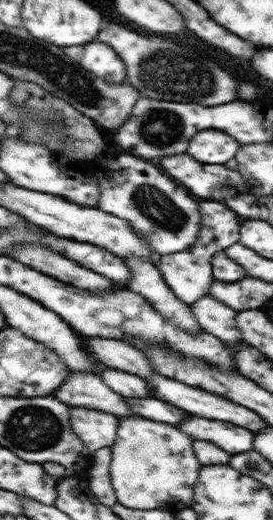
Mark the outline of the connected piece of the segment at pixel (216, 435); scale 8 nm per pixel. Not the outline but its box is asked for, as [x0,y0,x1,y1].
[178,416,254,454]

